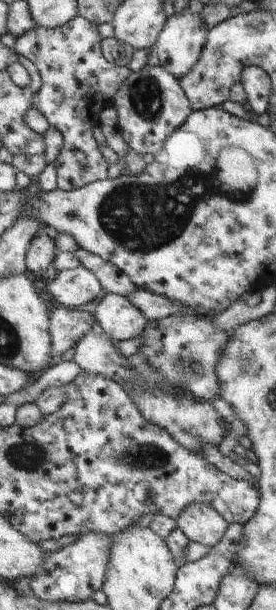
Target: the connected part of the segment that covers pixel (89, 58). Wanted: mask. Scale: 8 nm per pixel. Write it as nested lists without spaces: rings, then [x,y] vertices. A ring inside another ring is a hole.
[[[76,16],[62,28],[34,28],[16,42],[16,52],[36,62],[44,78],[44,86],[34,98],[34,106],[44,114],[52,128],[58,128],[64,136],[64,148],[54,162],[58,172],[58,188],[72,192],[86,188],[94,182],[108,180],[108,162],[98,150],[98,142],[92,136],[92,128],[106,106],[112,106],[118,90],[128,78],[128,70],[120,68],[104,58],[104,36],[100,26],[94,26],[88,18]]]

